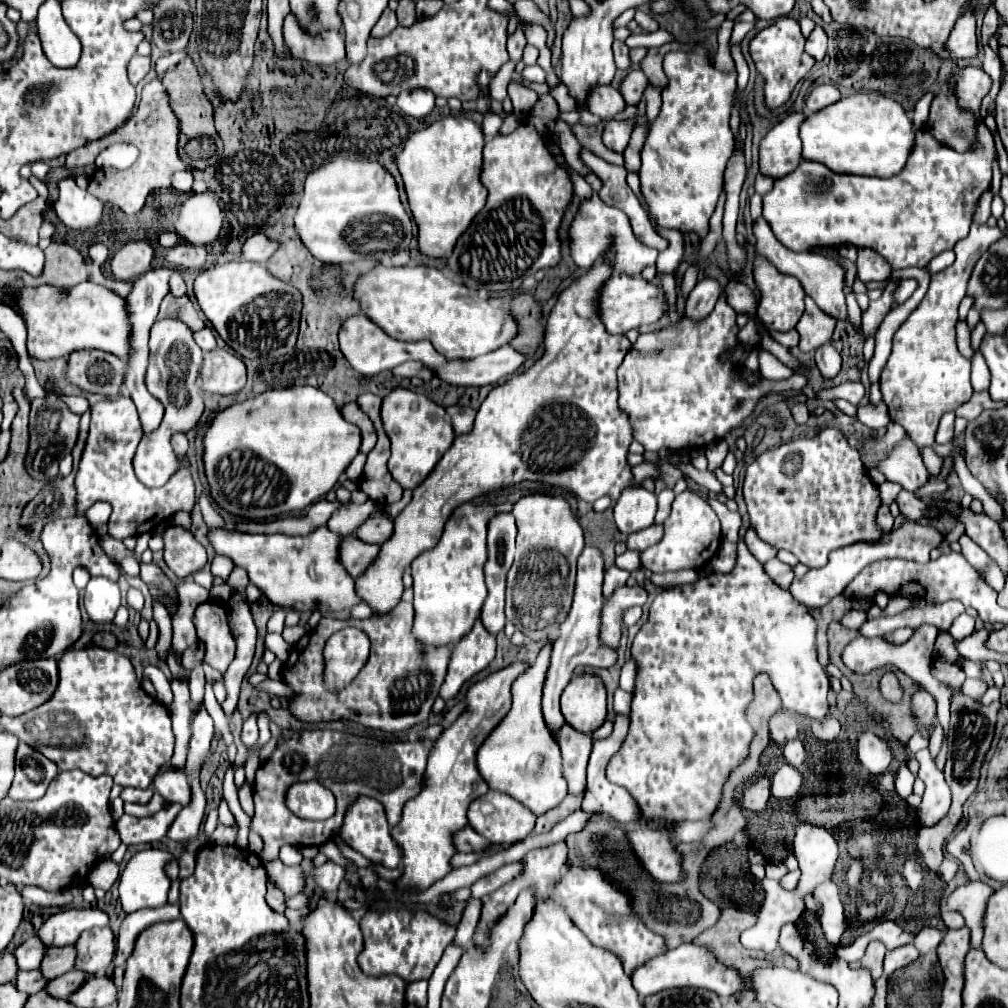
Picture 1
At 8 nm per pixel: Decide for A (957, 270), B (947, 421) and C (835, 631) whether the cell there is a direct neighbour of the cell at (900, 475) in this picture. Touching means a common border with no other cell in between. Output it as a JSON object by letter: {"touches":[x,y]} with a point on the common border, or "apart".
{"A":{"touches":[912,440]},"B":"apart","C":"apart"}

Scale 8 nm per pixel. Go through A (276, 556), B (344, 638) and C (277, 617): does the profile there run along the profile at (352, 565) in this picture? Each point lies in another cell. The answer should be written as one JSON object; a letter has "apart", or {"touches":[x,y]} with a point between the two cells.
{"A":{"touches":[342,562]},"B":"apart","C":"apart"}

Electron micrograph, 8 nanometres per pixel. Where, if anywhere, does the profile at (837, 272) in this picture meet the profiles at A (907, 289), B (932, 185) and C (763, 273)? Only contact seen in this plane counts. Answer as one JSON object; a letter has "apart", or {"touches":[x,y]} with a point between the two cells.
{"A":"apart","B":{"touches":[783,243]},"C":{"touches":[782,272]}}

